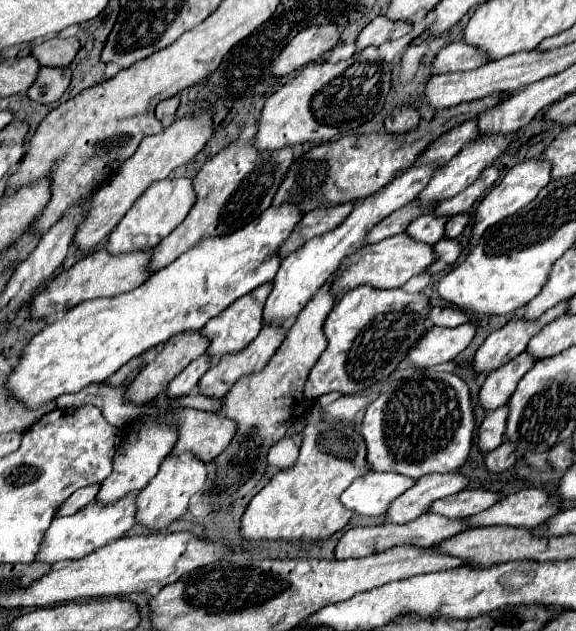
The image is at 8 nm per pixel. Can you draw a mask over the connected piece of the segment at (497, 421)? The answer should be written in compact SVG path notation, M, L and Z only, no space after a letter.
M507 404L489 412L479 428L479 448L481 452L495 450L505 440L507 428Z

